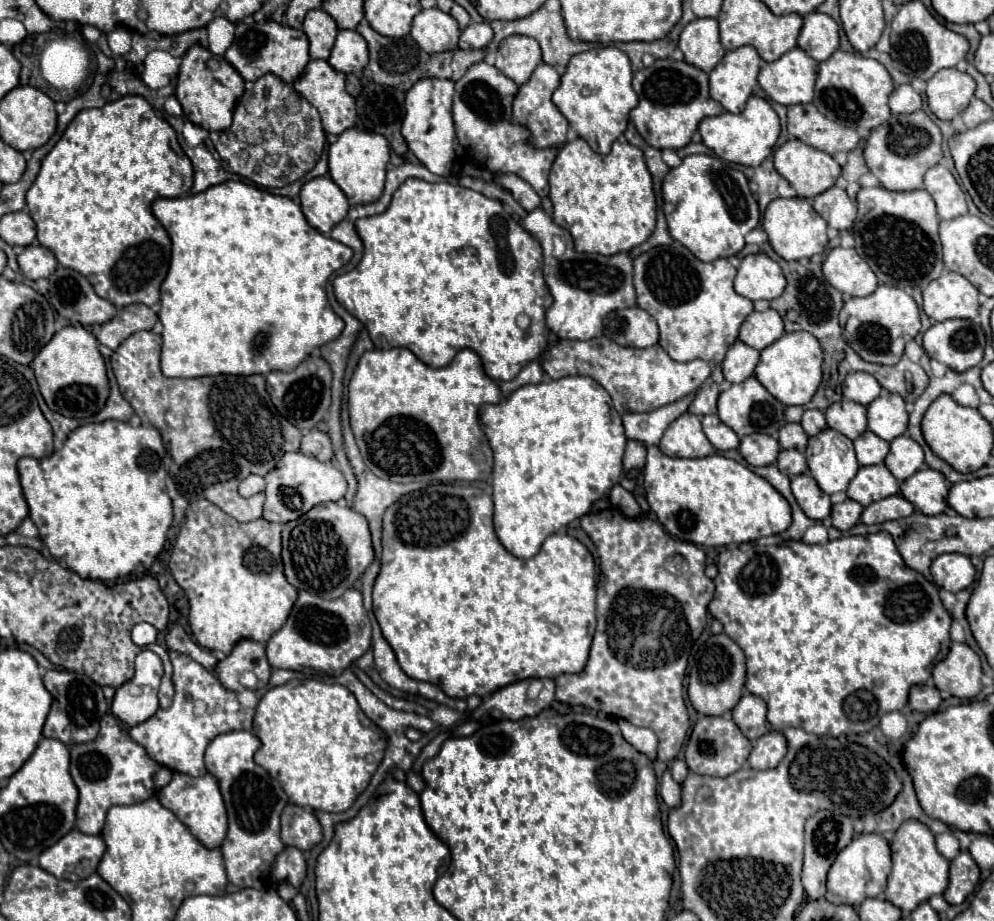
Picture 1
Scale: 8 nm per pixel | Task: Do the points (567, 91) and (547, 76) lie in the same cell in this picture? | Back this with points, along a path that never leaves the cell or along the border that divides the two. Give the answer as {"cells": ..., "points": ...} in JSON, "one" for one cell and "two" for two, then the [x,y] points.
{"cells":"two","points":[[561,71],[560,83],[553,93],[552,102],[569,122],[571,131]]}

